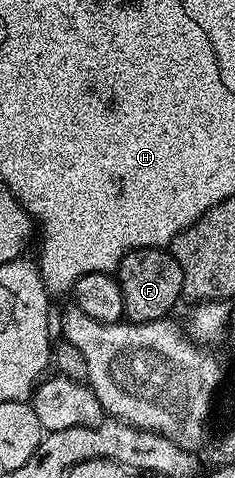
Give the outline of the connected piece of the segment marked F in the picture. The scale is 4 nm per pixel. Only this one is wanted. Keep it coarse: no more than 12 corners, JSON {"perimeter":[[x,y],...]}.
{"perimeter":[[165,248],[133,249],[116,270],[125,320],[171,316],[186,284]]}

